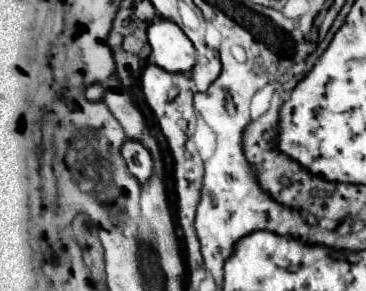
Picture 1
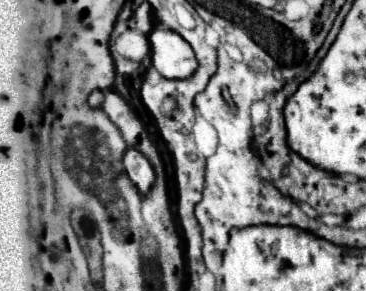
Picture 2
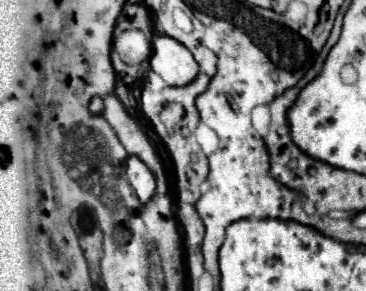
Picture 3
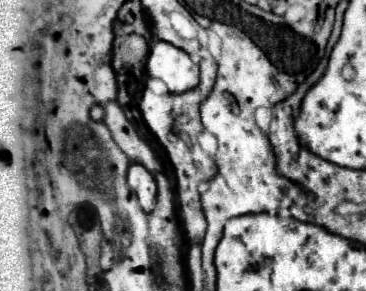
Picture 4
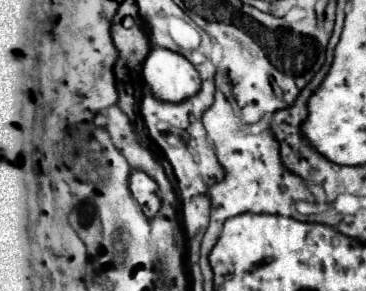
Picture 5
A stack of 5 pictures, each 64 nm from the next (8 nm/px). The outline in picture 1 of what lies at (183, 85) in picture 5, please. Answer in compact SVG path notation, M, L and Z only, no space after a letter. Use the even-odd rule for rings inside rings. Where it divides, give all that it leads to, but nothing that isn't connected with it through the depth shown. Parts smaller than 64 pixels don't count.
M156 18L150 28L148 28L148 44L152 48L152 54L150 54L150 60L160 66L162 70L166 72L172 72L172 74L188 74L194 64L196 64L196 50L192 46L192 42L184 36L184 32L172 24L170 20L164 20L164 18Z

